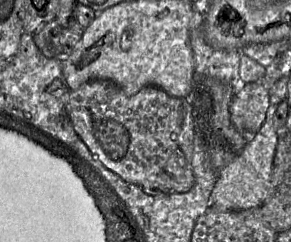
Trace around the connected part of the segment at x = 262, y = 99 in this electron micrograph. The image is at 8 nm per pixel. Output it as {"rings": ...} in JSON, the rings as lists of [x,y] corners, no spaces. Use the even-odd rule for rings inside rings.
{"rings":[[[252,82],[248,84],[240,83],[240,85],[238,85],[235,88],[235,95],[230,105],[231,122],[234,125],[234,127],[237,129],[237,131],[241,133],[249,142],[254,138],[256,133],[261,129],[266,119],[266,114],[270,105],[269,90],[272,87],[273,86],[271,86],[268,89],[261,82]]]}

